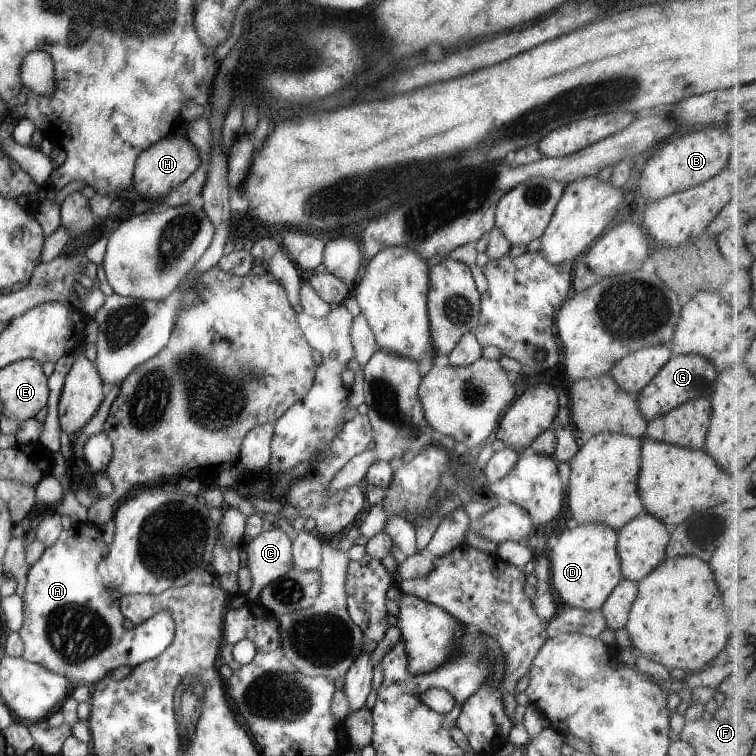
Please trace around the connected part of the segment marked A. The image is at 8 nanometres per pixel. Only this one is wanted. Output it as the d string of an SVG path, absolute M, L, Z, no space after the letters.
M88 521L76 523L72 528L63 530L56 542L44 550L40 560L30 567L22 596L24 619L19 636L21 642L24 642L24 652L21 658L54 674L60 674L72 682L91 685L120 666L131 666L134 669L160 656L172 644L175 623L170 612L166 610L150 616L140 626L132 629L123 626L125 617L119 604L122 594L116 590L108 590L96 570L100 560L108 554L108 548L97 526Z

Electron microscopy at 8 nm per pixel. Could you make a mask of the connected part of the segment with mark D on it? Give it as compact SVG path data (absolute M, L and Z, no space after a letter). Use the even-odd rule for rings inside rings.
M604 523L578 524L565 529L555 547L546 549L551 568L552 590L572 607L598 610L623 579L617 551L618 533Z

